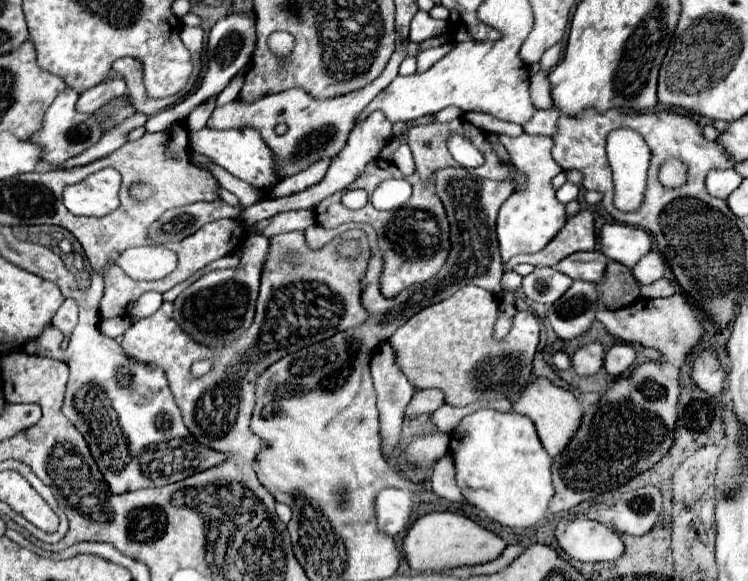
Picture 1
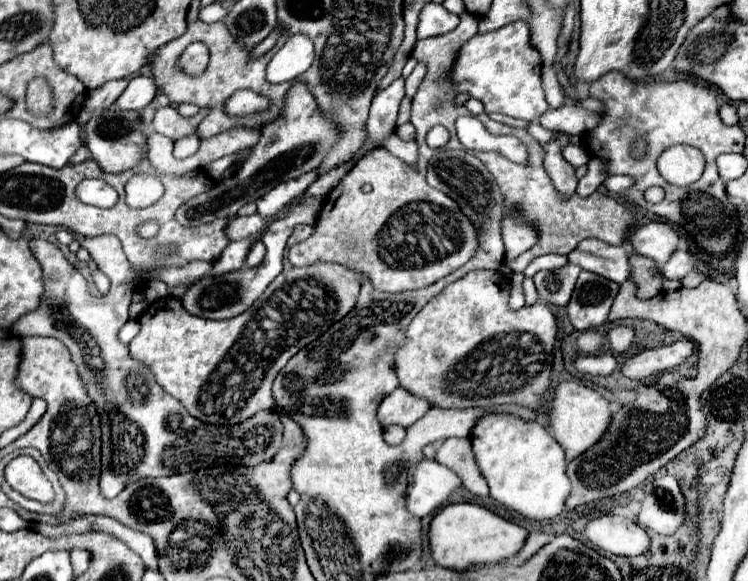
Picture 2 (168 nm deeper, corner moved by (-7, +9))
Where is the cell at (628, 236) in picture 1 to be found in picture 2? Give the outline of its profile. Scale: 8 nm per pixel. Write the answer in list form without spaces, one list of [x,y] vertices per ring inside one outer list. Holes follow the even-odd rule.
[[[650,222],[634,230],[628,240],[638,254],[654,258],[658,264],[664,264],[676,252],[680,238],[668,224]]]

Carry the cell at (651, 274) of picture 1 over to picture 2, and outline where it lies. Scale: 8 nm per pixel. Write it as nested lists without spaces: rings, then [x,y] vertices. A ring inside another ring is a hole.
[[[676,250],[674,258],[670,258],[670,262],[666,262],[662,266],[662,274],[664,274],[664,278],[682,280],[694,268],[694,264],[696,264],[696,260],[688,250]]]

